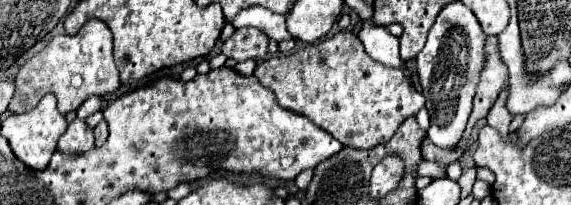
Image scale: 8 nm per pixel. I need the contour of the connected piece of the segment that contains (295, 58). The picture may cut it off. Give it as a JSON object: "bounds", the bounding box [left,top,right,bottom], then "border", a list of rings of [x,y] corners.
{"bounds":[254,29,424,149],"border":[[[348,29],[296,53],[270,57],[256,67],[254,75],[274,91],[284,109],[310,117],[342,145],[354,149],[386,143],[406,117],[424,107],[424,97],[414,89],[408,71],[374,61],[364,51],[362,41]]]}

